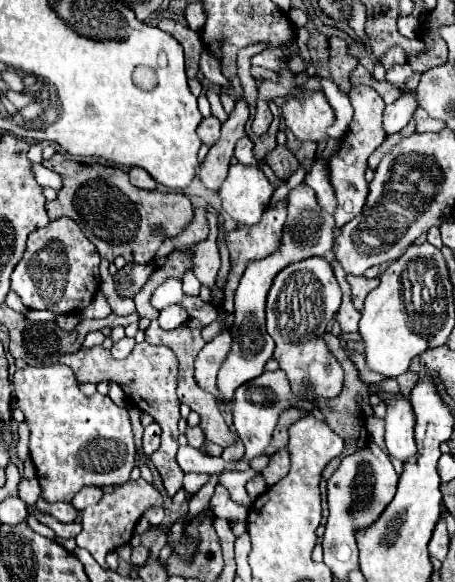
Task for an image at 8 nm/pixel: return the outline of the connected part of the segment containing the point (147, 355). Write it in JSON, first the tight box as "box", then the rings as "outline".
{"box":[59,341,183,497],"outline":[[[147,341],[135,345],[133,353],[127,359],[113,359],[111,351],[105,347],[91,347],[91,349],[79,349],[77,353],[69,353],[59,359],[63,365],[69,365],[77,373],[79,383],[101,383],[101,381],[117,381],[129,401],[139,407],[141,411],[147,411],[159,425],[161,425],[161,447],[151,455],[151,463],[157,467],[157,471],[163,477],[163,485],[169,497],[173,497],[183,487],[183,471],[177,465],[177,423],[181,419],[179,415],[179,399],[175,395],[177,385],[177,357],[167,347],[149,345]]]}

